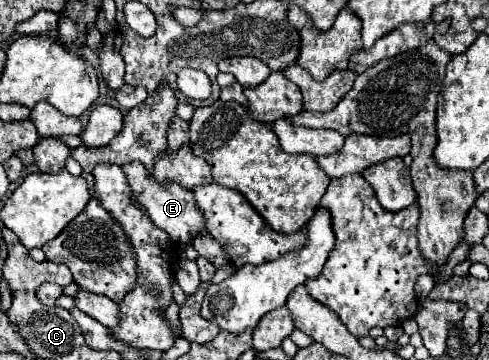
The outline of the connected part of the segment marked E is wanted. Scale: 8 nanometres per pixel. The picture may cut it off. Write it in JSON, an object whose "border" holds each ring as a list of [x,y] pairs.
{"border":[[[138,162],[124,164],[122,172],[132,188],[132,196],[146,208],[148,218],[158,228],[162,228],[170,234],[170,240],[174,244],[188,244],[192,240],[192,234],[196,234],[204,228],[204,216],[202,216],[202,212],[198,212],[198,206],[196,206],[190,190],[180,188],[180,184],[156,184],[156,180],[152,180],[150,172]]]}

